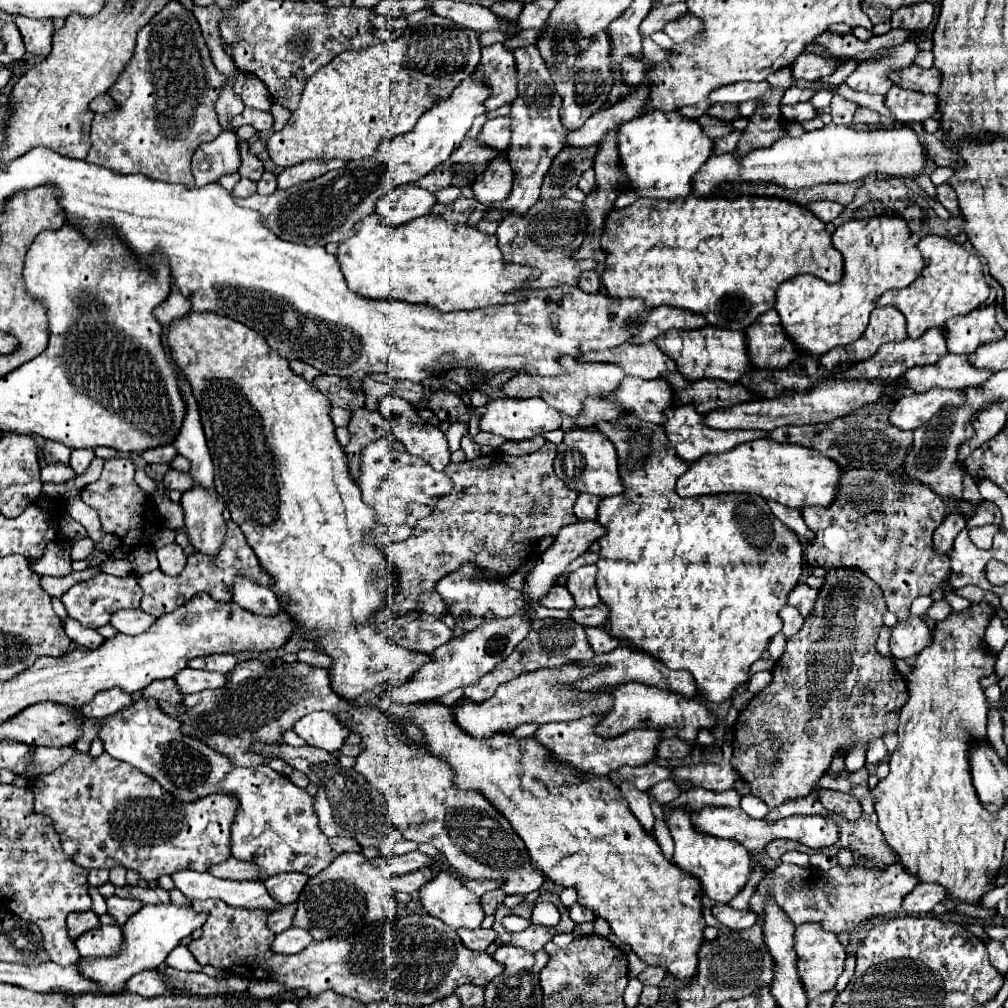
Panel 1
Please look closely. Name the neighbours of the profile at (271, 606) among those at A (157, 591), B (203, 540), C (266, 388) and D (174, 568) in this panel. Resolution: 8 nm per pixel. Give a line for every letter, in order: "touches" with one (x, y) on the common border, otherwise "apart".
A: touches (247, 577)
B: apart
C: touches (276, 596)
D: apart

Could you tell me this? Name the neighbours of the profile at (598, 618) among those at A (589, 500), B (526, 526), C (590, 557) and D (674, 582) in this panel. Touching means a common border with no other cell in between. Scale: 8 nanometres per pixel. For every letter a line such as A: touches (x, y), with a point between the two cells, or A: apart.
A: apart
B: apart
C: apart
D: touches (608, 613)

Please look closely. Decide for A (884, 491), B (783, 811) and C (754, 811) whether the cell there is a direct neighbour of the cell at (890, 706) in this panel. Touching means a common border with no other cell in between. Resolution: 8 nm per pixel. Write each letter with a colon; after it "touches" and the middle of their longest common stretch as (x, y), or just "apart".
A: touches (869, 579)
B: touches (793, 798)
C: touches (760, 799)

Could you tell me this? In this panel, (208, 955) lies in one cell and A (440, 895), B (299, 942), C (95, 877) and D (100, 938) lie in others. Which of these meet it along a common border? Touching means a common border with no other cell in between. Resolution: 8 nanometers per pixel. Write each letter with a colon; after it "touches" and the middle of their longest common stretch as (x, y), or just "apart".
A: touches (439, 919)
B: touches (285, 953)
C: apart
D: apart

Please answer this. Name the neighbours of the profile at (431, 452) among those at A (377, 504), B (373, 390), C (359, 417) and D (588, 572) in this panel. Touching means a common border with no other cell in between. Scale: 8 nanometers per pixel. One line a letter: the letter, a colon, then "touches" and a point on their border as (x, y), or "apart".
A: touches (417, 456)
B: touches (378, 401)
C: touches (389, 423)
D: apart

